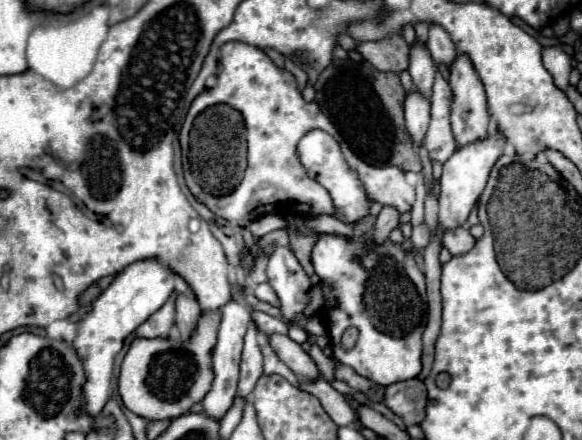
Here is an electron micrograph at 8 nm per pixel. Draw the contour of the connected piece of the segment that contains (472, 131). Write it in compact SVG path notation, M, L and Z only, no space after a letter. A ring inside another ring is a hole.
M466 53L456 55L456 59L450 63L450 85L452 85L452 133L456 137L458 145L466 145L470 141L476 141L488 133L488 107L486 107L486 93L484 85Z

